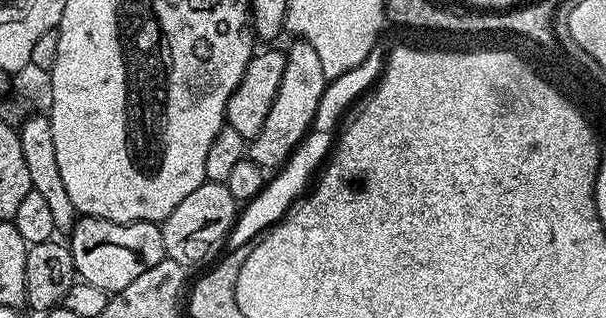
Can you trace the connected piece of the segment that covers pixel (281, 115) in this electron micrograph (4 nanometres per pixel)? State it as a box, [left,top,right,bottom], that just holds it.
[248,41,326,169]

